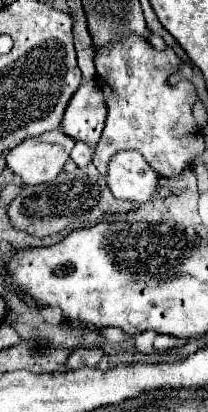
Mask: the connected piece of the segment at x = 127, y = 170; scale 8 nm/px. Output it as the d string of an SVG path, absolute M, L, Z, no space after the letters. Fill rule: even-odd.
M121 151L109 163L107 183L109 183L109 189L113 191L113 195L117 199L125 199L125 201L133 201L133 203L145 203L157 195L155 191L159 187L159 173L141 157L141 153Z

